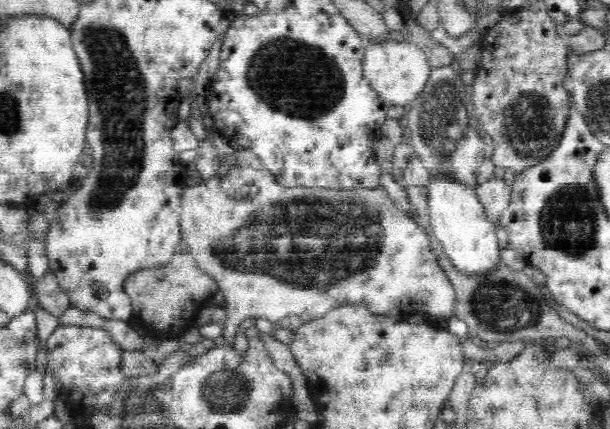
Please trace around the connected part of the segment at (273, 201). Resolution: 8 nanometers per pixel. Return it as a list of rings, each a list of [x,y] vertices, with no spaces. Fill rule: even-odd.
[[[237,166],[223,177],[216,175],[205,178],[200,184],[187,187],[182,196],[182,244],[187,244],[189,252],[196,266],[211,273],[218,283],[218,289],[226,299],[226,322],[224,323],[223,337],[227,345],[233,347],[235,334],[238,327],[250,317],[266,318],[273,324],[287,328],[290,331],[299,328],[307,320],[313,320],[325,316],[330,308],[337,308],[346,304],[363,304],[371,312],[389,312],[395,306],[401,306],[405,298],[409,296],[409,302],[423,302],[425,300],[425,312],[429,314],[443,314],[446,318],[451,317],[451,310],[455,305],[456,295],[449,283],[447,275],[439,267],[436,257],[431,253],[428,235],[419,228],[414,220],[399,208],[399,205],[391,198],[390,192],[381,184],[375,188],[307,188],[307,187],[284,187],[267,169],[255,169],[252,167]]]

